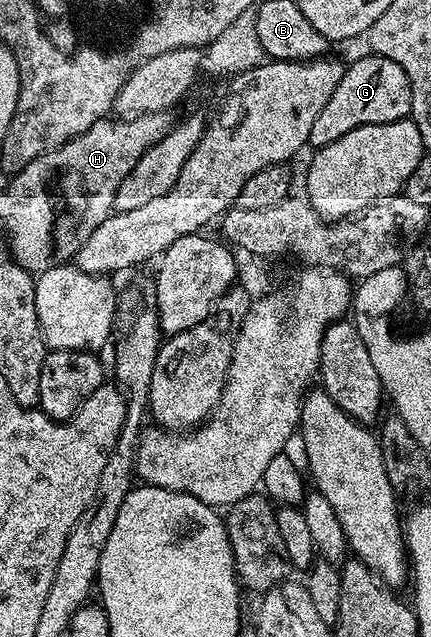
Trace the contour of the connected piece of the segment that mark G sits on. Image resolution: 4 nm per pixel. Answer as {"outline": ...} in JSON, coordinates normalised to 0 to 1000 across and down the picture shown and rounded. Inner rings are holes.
{"outline":[[[852,88],[800,107],[794,130],[775,137],[766,162],[747,168],[747,181],[738,181],[738,187],[729,187],[729,199],[719,199],[717,229],[763,228],[775,218],[821,206],[835,196],[884,196],[907,190],[935,190],[954,179],[956,144],[942,111],[933,111],[923,99],[893,89]]]}

